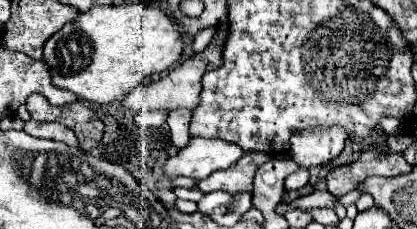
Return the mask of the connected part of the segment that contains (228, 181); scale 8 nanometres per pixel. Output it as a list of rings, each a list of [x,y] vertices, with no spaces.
[[[244,153],[234,165],[230,165],[224,171],[216,171],[212,175],[208,175],[206,179],[198,181],[198,187],[204,193],[210,191],[226,191],[226,193],[242,193],[242,191],[252,191],[252,181],[254,181],[254,173],[258,169],[260,163],[270,161],[272,155],[270,153]]]

